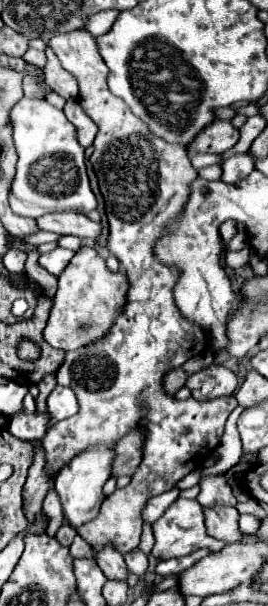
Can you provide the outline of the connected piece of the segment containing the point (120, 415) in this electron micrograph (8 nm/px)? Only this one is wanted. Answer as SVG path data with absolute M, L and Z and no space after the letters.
M80 29L56 35L52 45L62 67L78 81L80 107L98 127L90 163L106 203L110 227L106 245L120 261L130 285L126 303L106 337L66 353L66 363L58 369L58 385L66 385L76 393L80 409L74 417L50 425L42 443L48 459L46 467L54 473L90 445L114 445L140 423L146 427L144 459L132 475L132 481L104 499L98 517L80 527L82 537L94 549L112 543L120 553L128 553L140 543L144 523L142 509L146 501L176 487L184 475L202 465L206 455L216 451L226 419L236 409L238 401L230 395L206 401L190 397L183 402L166 397L162 391L160 379L164 373L204 353L208 345L200 327L186 323L174 303L172 289L180 275L178 269L160 263L154 255L154 243L162 237L170 219L182 215L190 183L198 177L198 171L190 165L186 147L158 139L142 119L136 119L122 99L110 93L106 85L108 67L98 53L96 39L88 31Z

